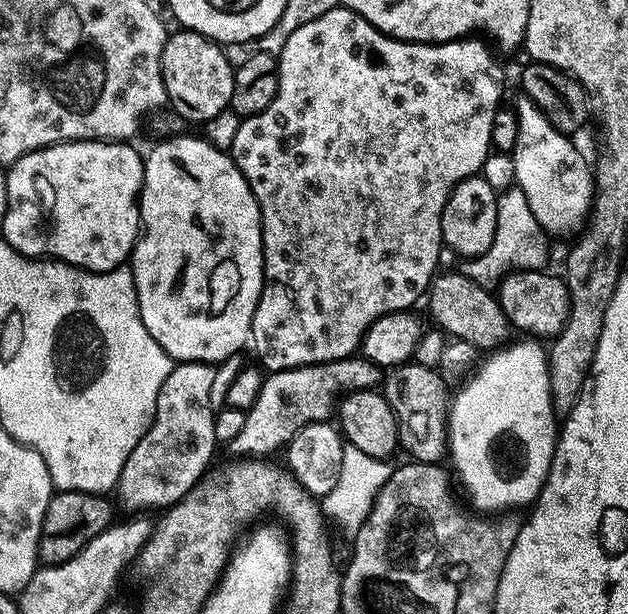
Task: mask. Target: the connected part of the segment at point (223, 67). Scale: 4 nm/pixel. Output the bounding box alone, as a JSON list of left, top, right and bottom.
[162,30,235,122]

